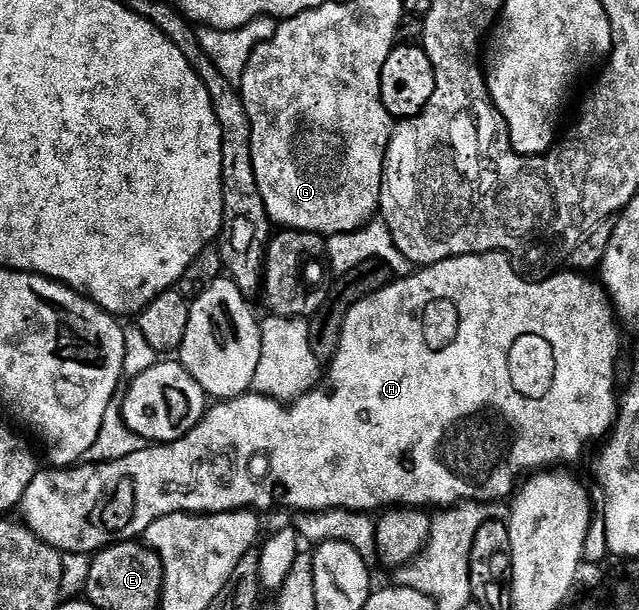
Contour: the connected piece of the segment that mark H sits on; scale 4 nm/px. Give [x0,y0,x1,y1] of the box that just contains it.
[20,251,622,556]

